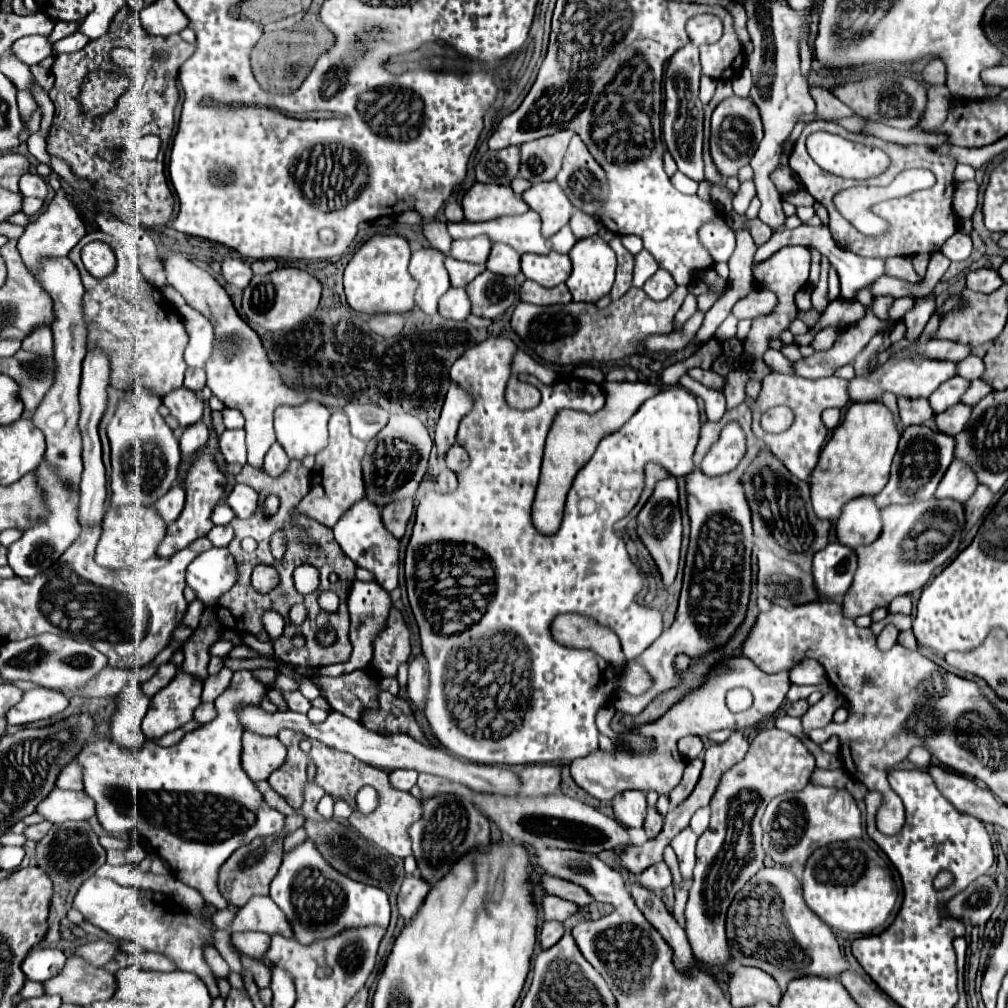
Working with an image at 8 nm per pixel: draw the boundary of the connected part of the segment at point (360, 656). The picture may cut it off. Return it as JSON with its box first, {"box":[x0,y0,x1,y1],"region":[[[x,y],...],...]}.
{"box":[317,580,391,676],"region":[[[355,580],[351,586],[351,592],[349,592],[349,598],[347,598],[347,606],[349,606],[349,616],[351,616],[351,632],[349,632],[349,638],[353,644],[351,658],[343,664],[319,668],[319,672],[317,672],[319,676],[343,676],[343,674],[349,674],[353,670],[363,670],[369,666],[371,656],[373,656],[373,638],[385,626],[385,620],[387,620],[387,614],[391,608],[391,598],[377,582]]]}

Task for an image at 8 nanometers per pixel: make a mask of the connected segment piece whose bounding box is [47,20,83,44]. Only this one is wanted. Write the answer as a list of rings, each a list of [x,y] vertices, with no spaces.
[[[83,20],[75,22],[75,24],[73,24],[73,22],[57,22],[57,24],[55,24],[55,28],[53,28],[53,32],[49,34],[49,38],[47,38],[47,40],[49,40],[51,44],[55,44],[57,40],[61,40],[61,38],[65,38],[65,36],[73,34],[81,22],[83,22]]]

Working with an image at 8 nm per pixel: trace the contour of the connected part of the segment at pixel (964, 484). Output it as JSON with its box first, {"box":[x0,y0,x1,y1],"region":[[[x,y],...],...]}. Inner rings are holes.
{"box":[935,460,979,502],"region":[[[955,460],[951,462],[951,470],[947,470],[947,474],[943,476],[939,490],[935,492],[935,498],[955,498],[967,502],[977,490],[977,484],[979,480],[975,476],[975,470],[963,460]]]}

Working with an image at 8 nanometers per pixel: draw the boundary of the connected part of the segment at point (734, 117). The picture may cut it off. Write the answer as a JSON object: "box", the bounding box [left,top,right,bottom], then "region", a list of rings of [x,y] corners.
{"box":[711,96,763,178],"region":[[[729,96],[725,98],[713,112],[711,118],[711,156],[719,172],[727,178],[739,172],[741,166],[749,164],[751,156],[755,154],[759,142],[763,140],[763,124],[761,124],[761,114],[755,102],[751,98],[741,98],[741,96]]]}

